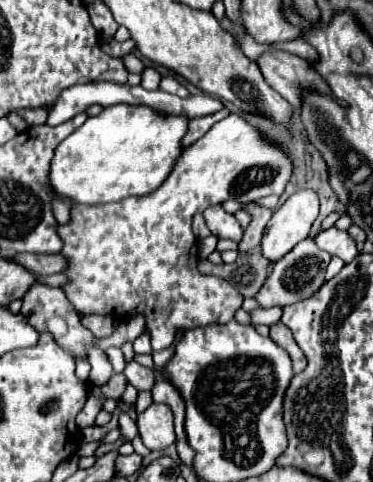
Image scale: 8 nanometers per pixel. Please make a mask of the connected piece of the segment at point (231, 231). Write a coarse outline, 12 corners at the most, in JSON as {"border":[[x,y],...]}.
{"border":[[220,205],[204,211],[218,239],[240,243],[244,229]]}

